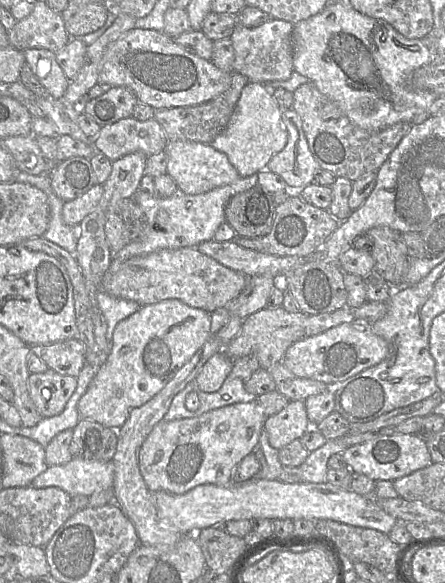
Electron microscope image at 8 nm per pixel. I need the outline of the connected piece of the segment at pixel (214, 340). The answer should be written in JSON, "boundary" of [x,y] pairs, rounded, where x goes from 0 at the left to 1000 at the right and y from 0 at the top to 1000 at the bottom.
{"boundary":[[[474,575],[461,588],[438,604],[371,662],[337,686],[301,700],[279,727],[263,738],[263,770],[254,782],[256,798],[256,861],[274,873],[276,880],[299,897],[315,933],[321,935],[391,935],[413,916],[382,909],[360,894],[346,863],[344,842],[337,842],[317,815],[312,801],[312,775],[317,765],[344,732],[366,719],[384,693],[389,681],[425,655],[438,652],[440,643],[458,623],[483,605],[497,602],[499,590],[483,575]]]}

